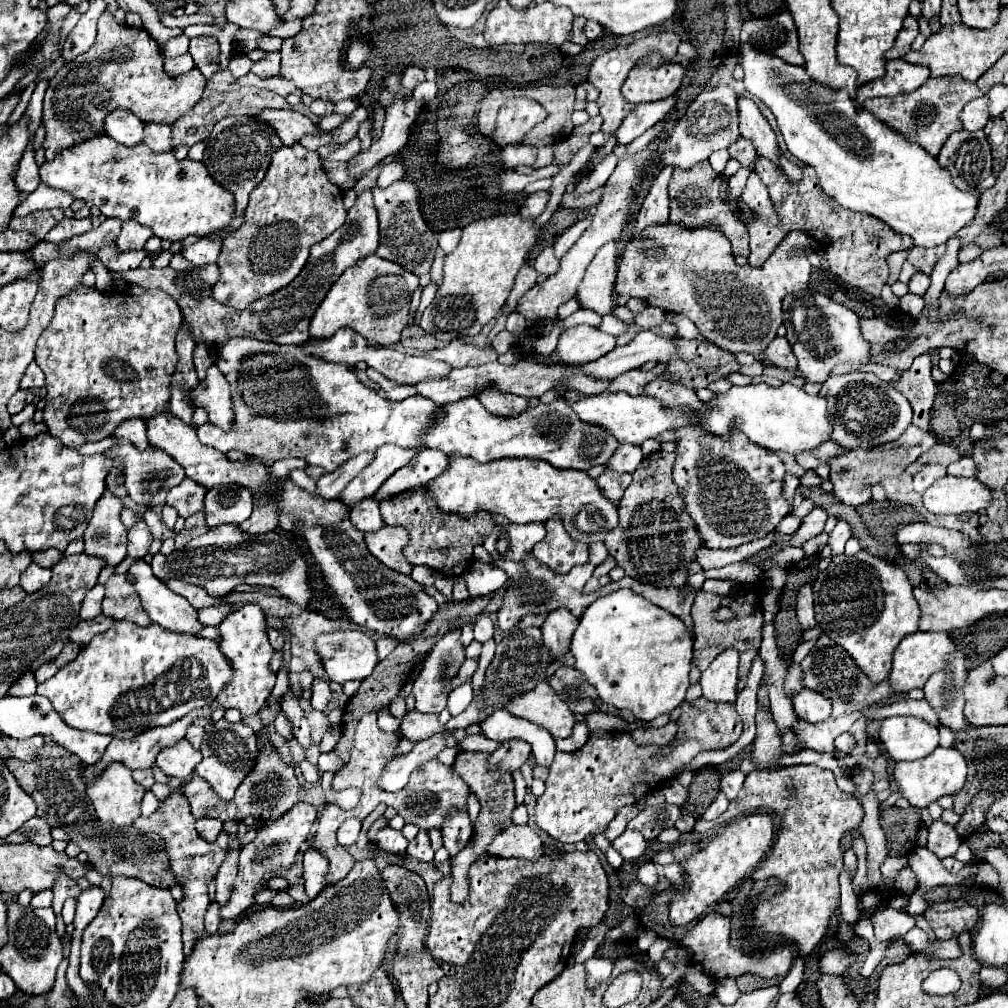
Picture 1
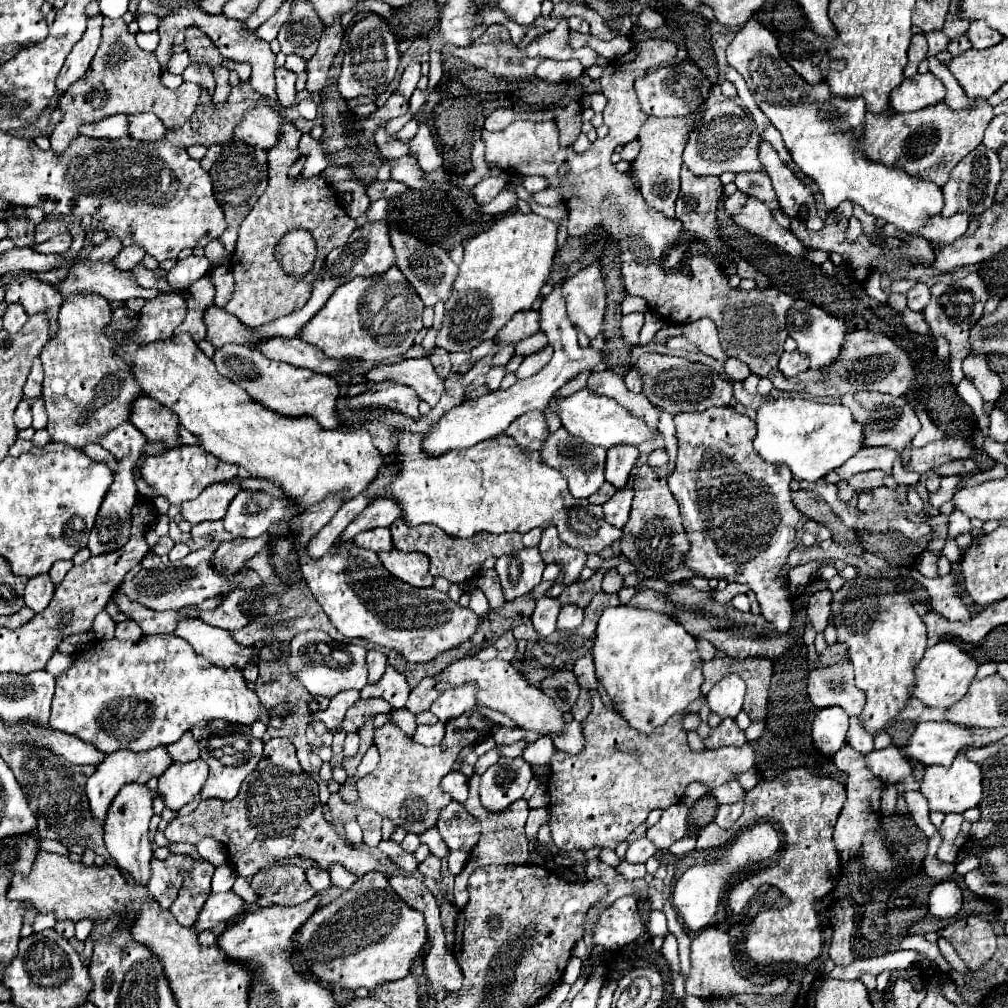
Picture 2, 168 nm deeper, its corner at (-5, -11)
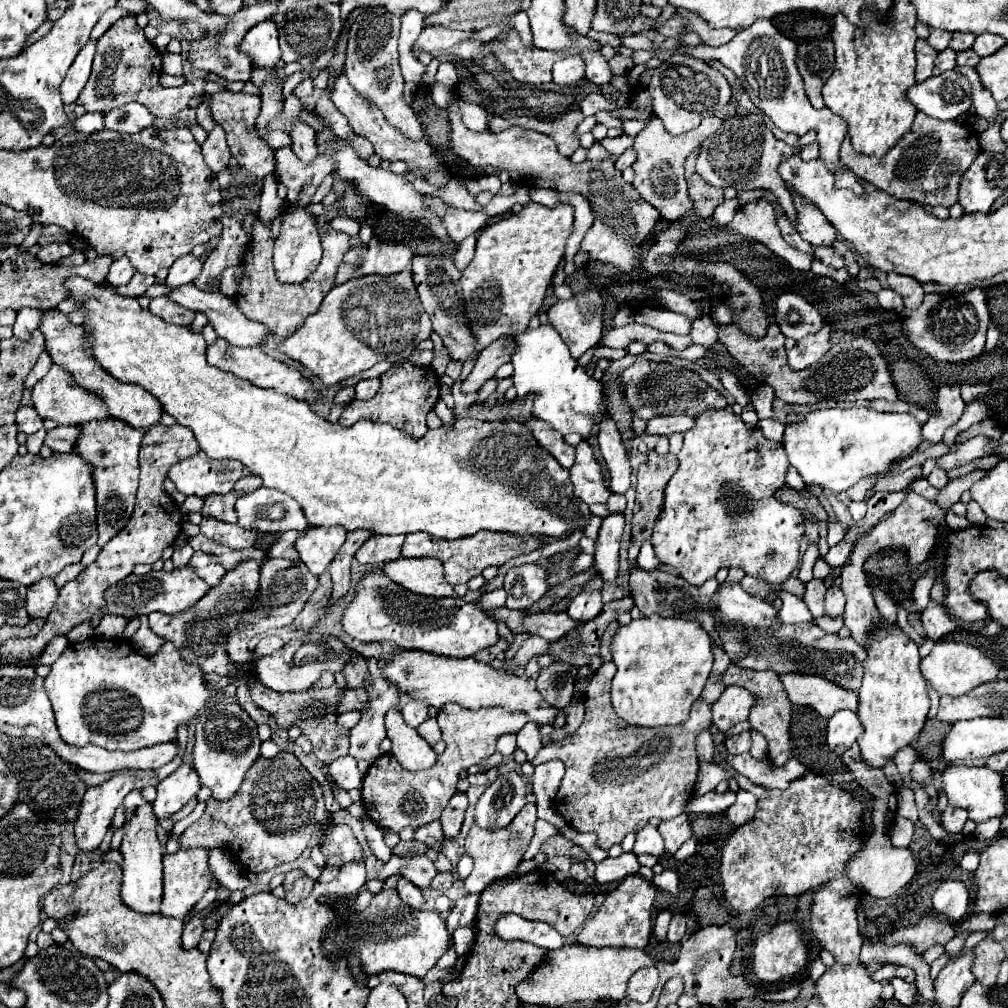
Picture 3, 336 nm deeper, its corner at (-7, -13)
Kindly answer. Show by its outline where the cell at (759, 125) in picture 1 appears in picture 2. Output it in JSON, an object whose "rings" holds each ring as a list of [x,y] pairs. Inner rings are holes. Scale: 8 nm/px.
{"rings":[[[762,137],[758,143],[758,151],[760,151],[758,155],[760,163],[768,173],[768,177],[772,179],[772,187],[776,191],[782,211],[788,217],[802,221],[812,231],[822,229],[824,221],[816,215],[812,191],[792,173],[792,169],[780,159],[778,151],[774,151],[774,147]]]}

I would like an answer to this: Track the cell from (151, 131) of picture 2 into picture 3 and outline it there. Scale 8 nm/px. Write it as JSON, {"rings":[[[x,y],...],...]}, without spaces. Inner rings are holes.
{"rings":[[[128,103],[104,113],[104,127],[118,133],[138,133],[144,127],[152,125],[152,121],[154,115],[140,103]]]}

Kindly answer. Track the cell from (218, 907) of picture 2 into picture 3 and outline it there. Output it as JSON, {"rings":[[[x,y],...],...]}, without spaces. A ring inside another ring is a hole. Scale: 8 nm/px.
{"rings":[[[194,917],[194,919],[186,921],[184,923],[184,931],[182,931],[182,939],[180,939],[182,949],[194,949],[198,945],[202,933],[204,933],[202,917]]]}

